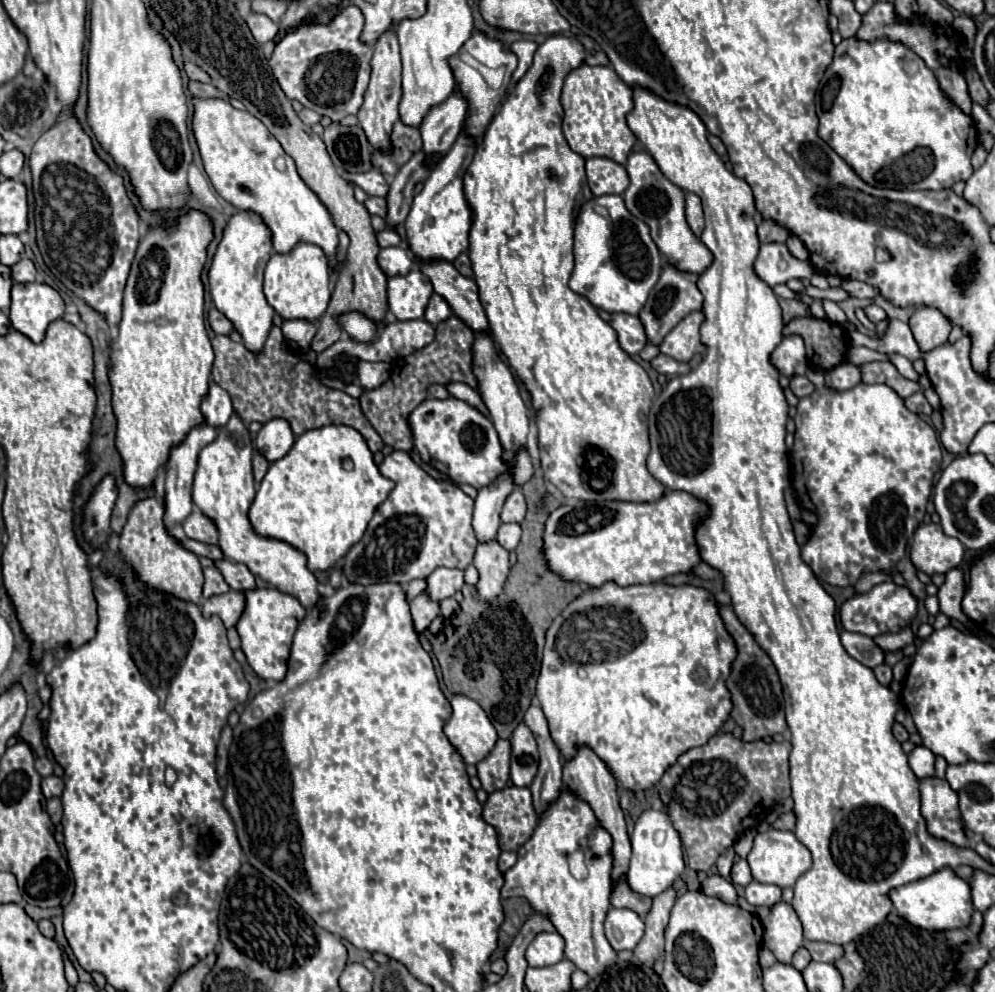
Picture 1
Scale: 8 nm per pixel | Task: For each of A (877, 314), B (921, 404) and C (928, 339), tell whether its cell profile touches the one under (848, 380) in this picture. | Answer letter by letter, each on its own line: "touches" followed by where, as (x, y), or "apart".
A: apart
B: apart
C: apart

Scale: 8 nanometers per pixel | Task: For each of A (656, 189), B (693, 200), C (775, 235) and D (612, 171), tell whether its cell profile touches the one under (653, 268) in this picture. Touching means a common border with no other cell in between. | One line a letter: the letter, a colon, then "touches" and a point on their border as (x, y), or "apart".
A: touches (646, 225)
B: apart
C: apart
D: touches (607, 194)

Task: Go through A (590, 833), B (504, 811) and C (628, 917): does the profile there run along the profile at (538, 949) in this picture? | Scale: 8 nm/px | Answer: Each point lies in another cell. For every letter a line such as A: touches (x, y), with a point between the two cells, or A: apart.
A: touches (563, 942)
B: apart
C: apart

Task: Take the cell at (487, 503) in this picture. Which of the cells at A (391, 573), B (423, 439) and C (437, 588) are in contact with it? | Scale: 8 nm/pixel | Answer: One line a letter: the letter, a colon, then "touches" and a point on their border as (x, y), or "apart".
A: touches (472, 524)
B: touches (494, 480)
C: apart

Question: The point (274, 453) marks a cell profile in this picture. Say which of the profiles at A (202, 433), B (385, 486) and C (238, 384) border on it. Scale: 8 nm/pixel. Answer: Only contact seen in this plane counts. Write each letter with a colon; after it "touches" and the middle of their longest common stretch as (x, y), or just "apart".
A: apart
B: touches (285, 453)
C: touches (284, 419)

